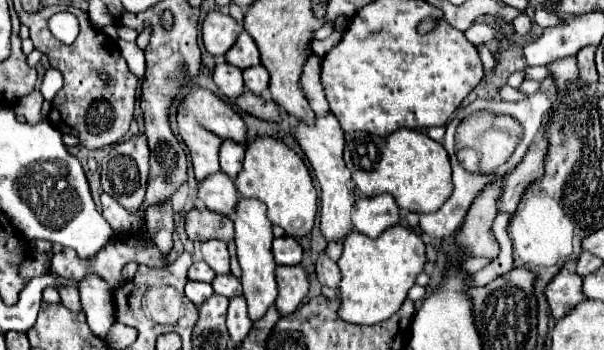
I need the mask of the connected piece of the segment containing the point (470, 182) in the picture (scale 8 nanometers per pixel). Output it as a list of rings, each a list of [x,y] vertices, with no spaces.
[[[452,122],[450,126],[446,126],[446,136],[444,136],[444,148],[450,156],[452,162],[452,182],[454,182],[454,192],[452,196],[442,204],[440,210],[432,212],[432,214],[420,214],[420,228],[422,232],[436,236],[436,238],[446,238],[450,234],[456,232],[456,228],[462,224],[470,204],[474,202],[474,198],[478,198],[478,194],[496,180],[496,176],[474,176],[470,172],[466,172],[456,156],[454,156],[454,130],[456,130],[456,122]]]

